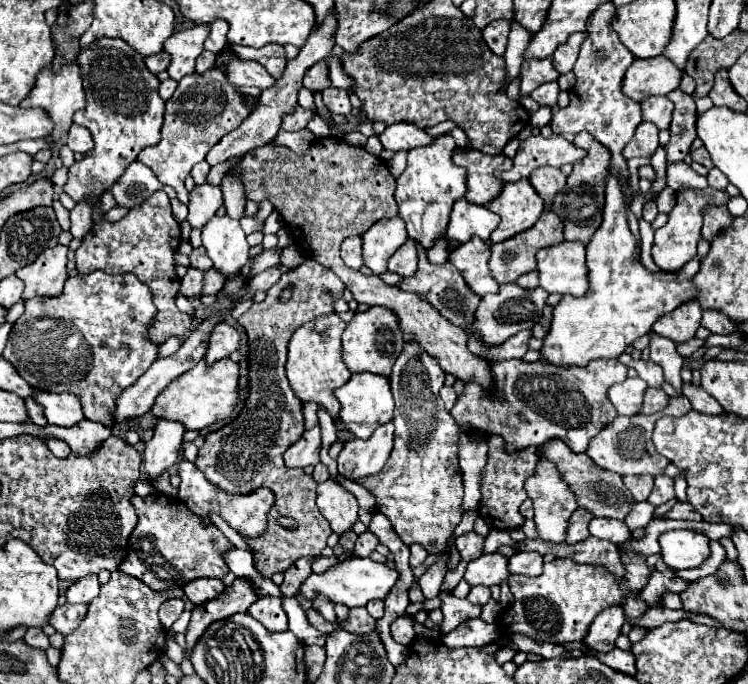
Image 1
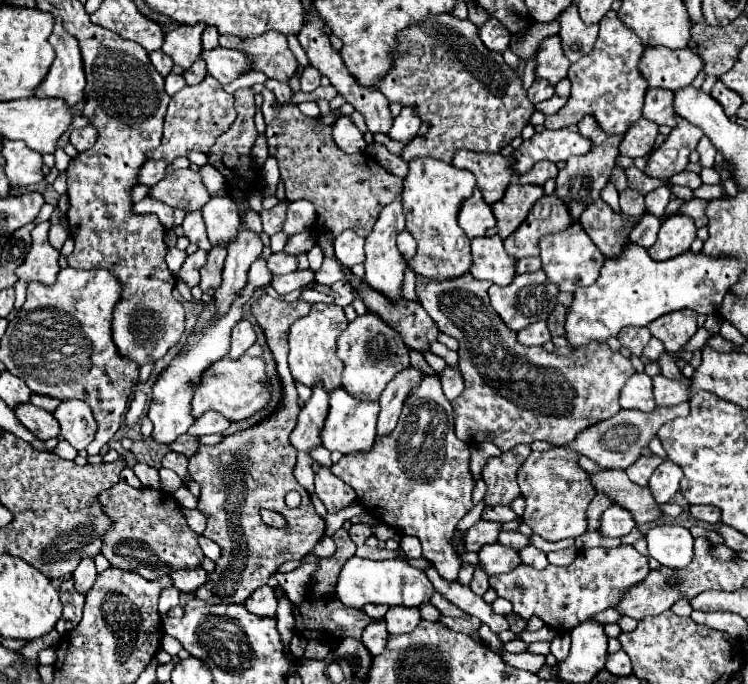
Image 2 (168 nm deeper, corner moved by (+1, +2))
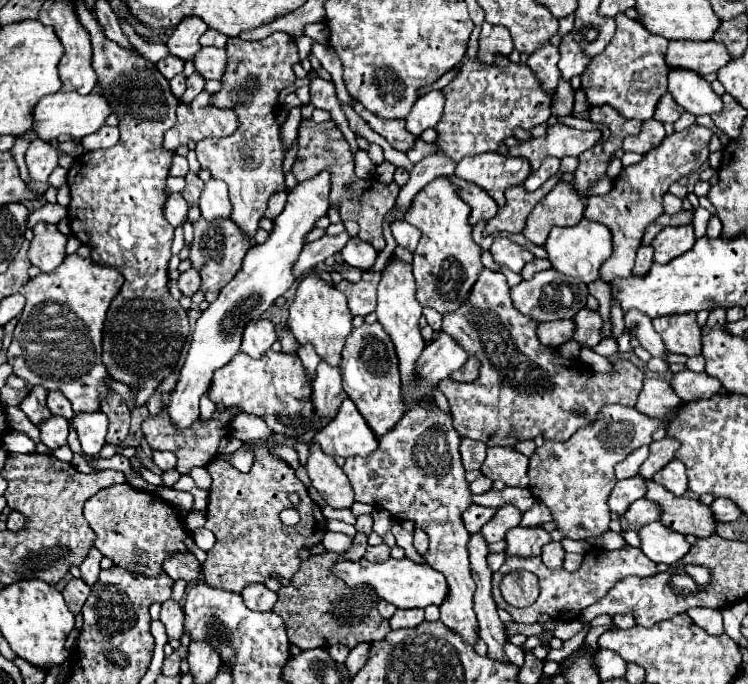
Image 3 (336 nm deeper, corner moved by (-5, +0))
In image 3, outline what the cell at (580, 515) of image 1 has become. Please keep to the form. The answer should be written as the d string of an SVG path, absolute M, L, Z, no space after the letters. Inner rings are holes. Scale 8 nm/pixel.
M634 475L630 479L618 481L616 487L612 489L610 497L608 497L610 511L622 515L632 501L644 497L644 491L646 491L646 487L644 487L644 479L640 475Z

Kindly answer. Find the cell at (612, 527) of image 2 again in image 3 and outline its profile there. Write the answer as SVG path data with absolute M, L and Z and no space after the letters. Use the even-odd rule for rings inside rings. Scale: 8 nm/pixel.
M638 499L634 501L626 513L624 513L624 519L626 523L630 525L636 525L636 527L644 527L648 523L654 523L660 519L660 511L656 507L656 503L650 503L648 499Z

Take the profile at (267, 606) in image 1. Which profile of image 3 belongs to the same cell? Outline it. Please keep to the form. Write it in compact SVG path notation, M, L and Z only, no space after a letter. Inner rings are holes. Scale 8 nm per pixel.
M254 583L250 587L246 587L242 591L242 597L244 597L244 603L248 609L252 611L272 611L276 601L278 601L278 593L276 591L270 591L266 585L260 585L260 583Z

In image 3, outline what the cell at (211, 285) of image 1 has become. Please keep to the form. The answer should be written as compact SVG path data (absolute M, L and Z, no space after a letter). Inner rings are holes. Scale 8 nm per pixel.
M206 219L194 223L194 245L190 249L190 261L202 277L202 293L206 301L215 301L222 287L240 271L248 247L250 245L246 243L246 239L242 239L242 233L234 227L234 221L230 219L226 219L226 223L210 223Z

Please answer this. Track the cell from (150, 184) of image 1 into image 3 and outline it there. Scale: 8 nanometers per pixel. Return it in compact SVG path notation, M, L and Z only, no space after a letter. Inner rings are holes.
M174 155L174 157L172 157L172 165L170 165L170 175L172 175L172 177L184 177L186 173L188 173L186 157Z

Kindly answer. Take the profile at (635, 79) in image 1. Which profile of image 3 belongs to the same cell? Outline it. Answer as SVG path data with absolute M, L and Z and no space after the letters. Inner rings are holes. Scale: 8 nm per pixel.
M670 41L664 61L672 69L678 67L708 75L722 69L730 61L730 55L726 47L716 41Z

